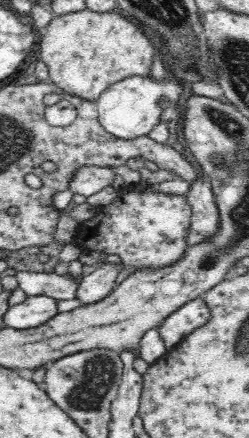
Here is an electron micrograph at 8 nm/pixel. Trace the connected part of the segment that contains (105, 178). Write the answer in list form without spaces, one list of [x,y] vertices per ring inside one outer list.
[[[82,166],[75,173],[69,188],[73,194],[88,197],[112,186],[117,176],[111,167]]]

